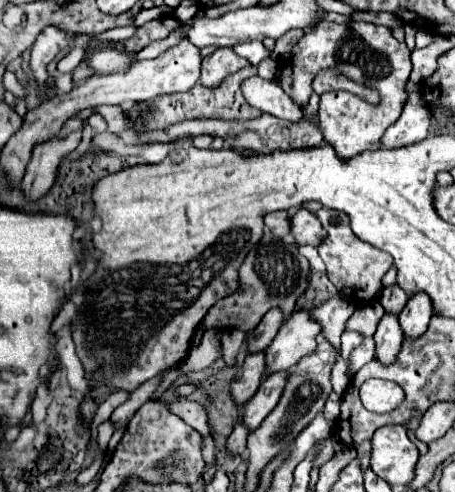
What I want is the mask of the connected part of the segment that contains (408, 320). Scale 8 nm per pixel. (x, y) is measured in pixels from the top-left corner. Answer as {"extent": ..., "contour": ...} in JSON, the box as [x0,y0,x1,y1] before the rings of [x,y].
{"extent":[400,291,432,337],"contour":[[[418,291],[418,295],[410,295],[406,307],[400,313],[402,331],[406,337],[418,337],[426,331],[428,321],[432,317],[432,301],[426,291]]]}

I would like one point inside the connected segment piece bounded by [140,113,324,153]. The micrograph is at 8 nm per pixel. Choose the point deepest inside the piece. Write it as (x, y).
(266, 133)

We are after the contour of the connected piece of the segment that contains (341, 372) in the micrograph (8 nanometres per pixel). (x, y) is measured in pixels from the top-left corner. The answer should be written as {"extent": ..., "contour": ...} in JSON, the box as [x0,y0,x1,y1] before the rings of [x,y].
{"extent":[331,357,350,395],"contour":[[[338,357],[338,363],[334,365],[331,373],[331,383],[333,391],[338,395],[343,395],[348,387],[350,380],[346,376],[347,366],[342,357]]]}

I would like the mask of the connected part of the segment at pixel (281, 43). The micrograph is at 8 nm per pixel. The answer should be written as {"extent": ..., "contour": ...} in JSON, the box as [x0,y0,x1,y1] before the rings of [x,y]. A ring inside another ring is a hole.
{"extent":[272,29,304,59],"contour":[[[290,29],[290,31],[286,31],[286,35],[282,35],[276,41],[276,47],[272,51],[272,59],[278,59],[278,55],[284,55],[286,51],[290,51],[298,43],[298,39],[302,39],[302,37],[304,37],[302,29]]]}

